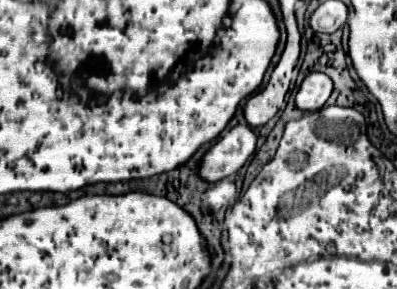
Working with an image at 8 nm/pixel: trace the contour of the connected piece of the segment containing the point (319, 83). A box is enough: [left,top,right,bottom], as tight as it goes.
[295,72,333,112]

